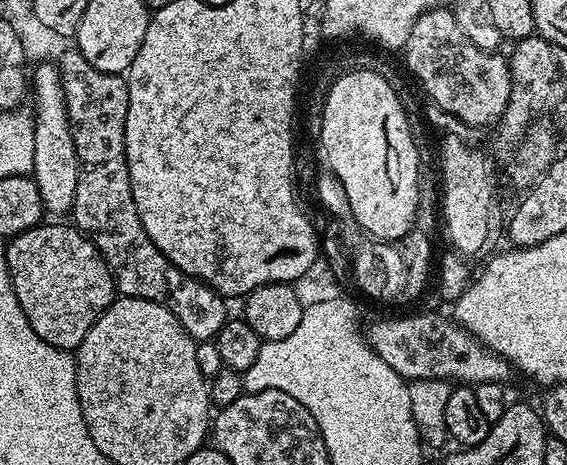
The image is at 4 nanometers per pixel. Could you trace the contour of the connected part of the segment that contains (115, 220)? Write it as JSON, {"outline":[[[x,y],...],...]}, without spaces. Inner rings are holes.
{"outline":[[[70,49],[57,58],[79,161],[77,196],[70,217],[99,249],[113,276],[115,289],[122,297],[149,300],[169,308],[196,343],[210,342],[227,322],[228,303],[201,279],[181,272],[181,268],[174,266],[155,247],[141,224],[141,216],[137,216],[137,204],[133,204],[125,152],[125,116],[129,108],[127,79],[121,74],[106,74],[93,68],[79,49]]]}

